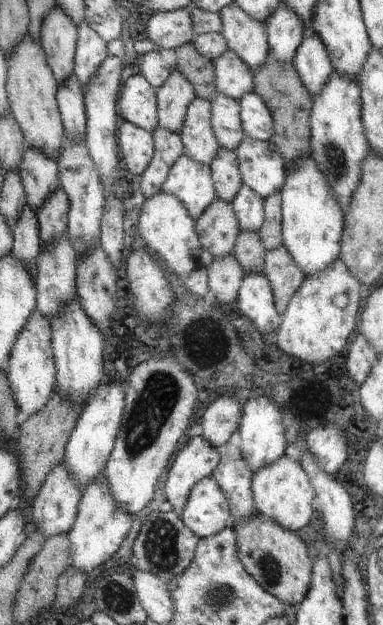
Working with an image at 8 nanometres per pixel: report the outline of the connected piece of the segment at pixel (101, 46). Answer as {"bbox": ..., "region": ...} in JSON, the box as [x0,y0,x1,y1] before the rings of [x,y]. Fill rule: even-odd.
{"bbox":[74,21,109,91],"region":[[[86,21],[78,26],[79,40],[75,59],[74,73],[86,91],[91,77],[100,68],[104,60],[109,57],[107,41],[103,40]]]}

